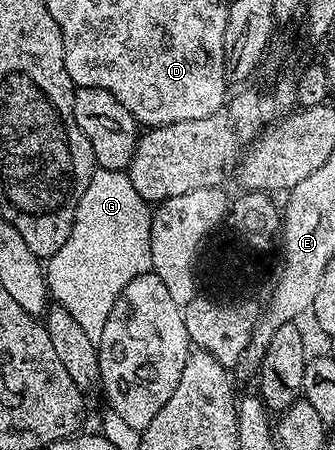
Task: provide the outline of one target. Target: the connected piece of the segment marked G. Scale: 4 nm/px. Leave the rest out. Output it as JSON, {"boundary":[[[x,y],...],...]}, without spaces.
{"boundary":[[[96,168],[94,175],[89,179],[89,187],[85,187],[85,191],[81,195],[81,199],[77,203],[77,211],[73,219],[73,231],[69,231],[69,239],[65,239],[65,247],[61,247],[61,251],[57,251],[46,262],[45,272],[47,275],[47,287],[50,296],[54,302],[61,307],[65,307],[65,311],[69,311],[69,315],[73,315],[73,319],[77,319],[77,323],[81,323],[81,328],[85,330],[85,335],[89,335],[89,339],[95,342],[101,339],[101,335],[105,331],[105,323],[109,319],[109,311],[113,311],[113,303],[117,303],[117,299],[121,295],[121,291],[125,291],[125,287],[133,279],[137,279],[142,273],[151,269],[151,214],[152,206],[145,199],[141,199],[141,195],[137,195],[133,183],[129,179],[126,171],[121,169],[100,169]]]}

